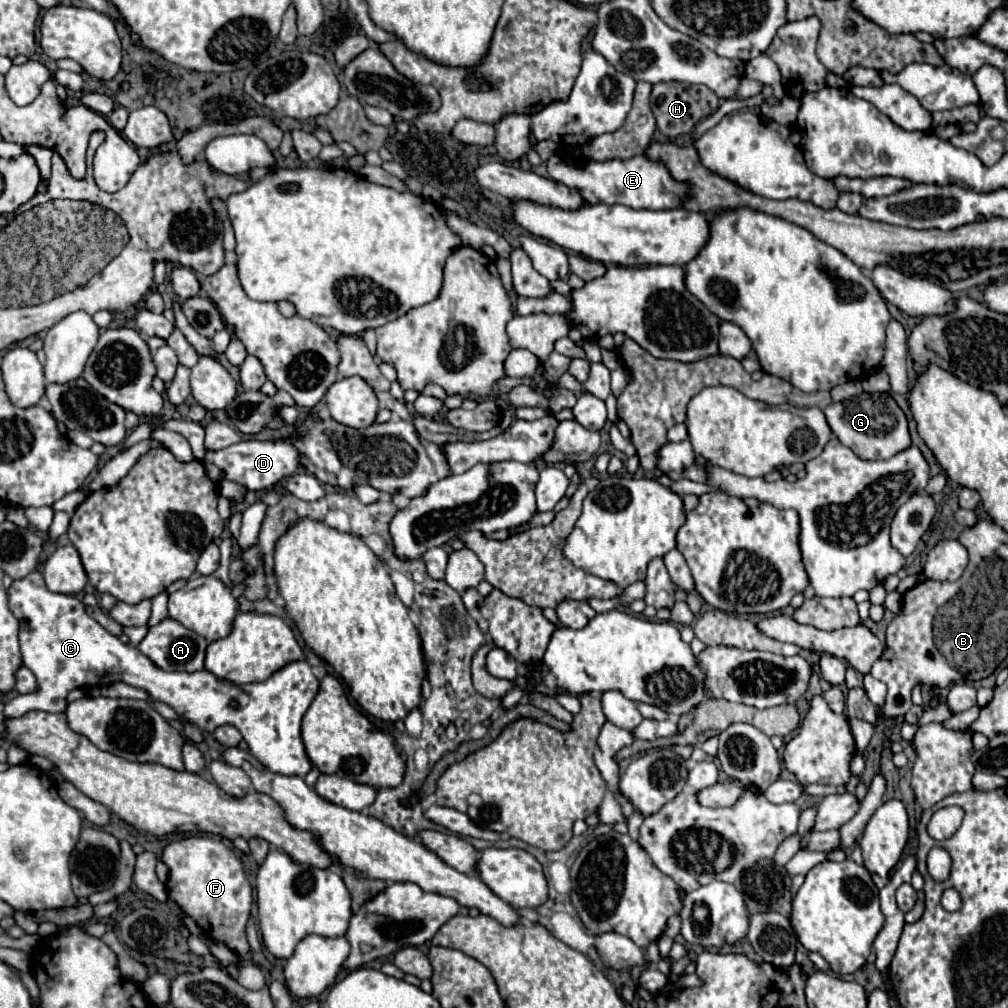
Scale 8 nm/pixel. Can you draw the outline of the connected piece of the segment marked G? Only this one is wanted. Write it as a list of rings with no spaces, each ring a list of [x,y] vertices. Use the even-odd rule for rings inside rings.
[[[863,393],[847,401],[831,403],[823,413],[837,439],[845,447],[851,447],[851,451],[855,451],[855,455],[859,455],[861,459],[867,461],[889,459],[911,445],[905,413],[899,409],[899,405],[891,399],[889,393],[875,393],[875,395]]]

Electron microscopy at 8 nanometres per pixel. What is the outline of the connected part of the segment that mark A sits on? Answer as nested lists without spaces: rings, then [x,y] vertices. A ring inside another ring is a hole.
[[[171,617],[161,621],[157,627],[151,627],[147,637],[139,643],[139,651],[165,671],[201,671],[205,663],[207,647],[209,647],[207,639],[195,635],[195,631],[183,627],[181,623],[175,623],[175,619]]]

